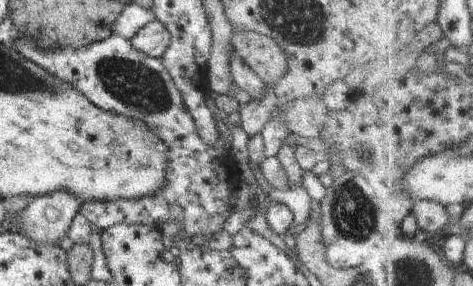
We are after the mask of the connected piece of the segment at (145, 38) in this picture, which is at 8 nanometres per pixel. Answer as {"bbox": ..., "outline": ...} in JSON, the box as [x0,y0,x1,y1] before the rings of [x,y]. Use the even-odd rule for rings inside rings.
{"bbox":[130,18,170,58],"outline":[[[154,18],[136,32],[130,42],[138,52],[146,56],[163,58],[168,53],[170,39],[170,33],[166,27]]]}

